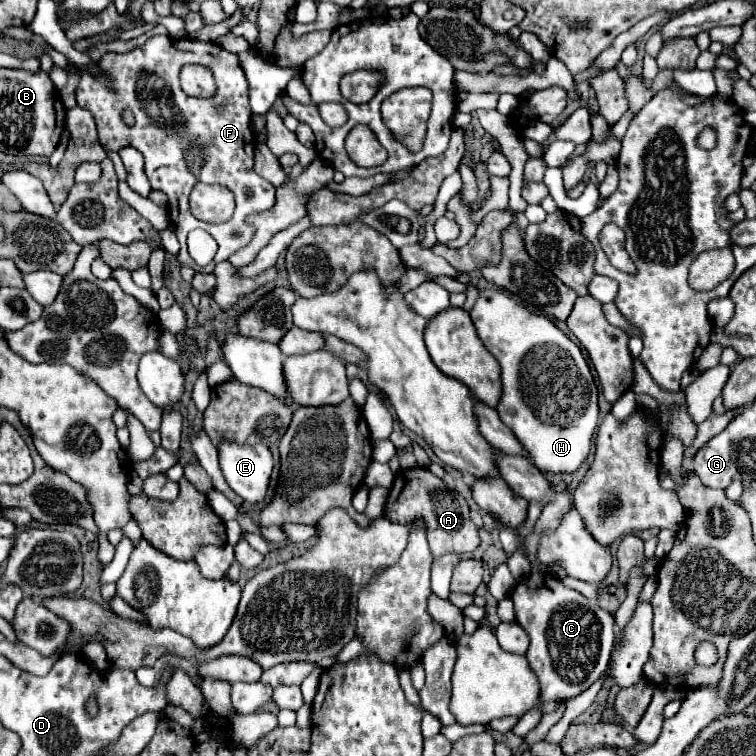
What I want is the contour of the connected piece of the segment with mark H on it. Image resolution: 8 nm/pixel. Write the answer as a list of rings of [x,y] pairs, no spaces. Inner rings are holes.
[[[482,290],[469,315],[479,339],[501,365],[503,397],[497,405],[501,421],[511,427],[515,437],[519,437],[521,445],[529,451],[531,461],[543,473],[575,473],[589,457],[593,433],[599,423],[599,389],[579,345],[557,329],[553,321],[531,313],[515,296],[504,290]]]

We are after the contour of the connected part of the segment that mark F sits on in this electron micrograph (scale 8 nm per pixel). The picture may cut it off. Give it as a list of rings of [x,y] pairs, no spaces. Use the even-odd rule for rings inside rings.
[[[165,35],[151,37],[147,47],[133,53],[103,55],[99,65],[111,75],[109,85],[93,79],[87,71],[81,71],[81,83],[77,87],[77,105],[93,113],[97,123],[99,143],[105,151],[119,151],[133,145],[145,157],[145,173],[153,189],[165,191],[169,197],[169,213],[175,235],[181,243],[177,261],[181,267],[191,267],[195,273],[213,273],[215,265],[229,259],[235,251],[243,249],[251,237],[253,227],[247,225],[247,217],[267,211],[275,205],[275,187],[253,171],[253,135],[251,135],[251,107],[247,97],[247,79],[241,69],[239,57],[225,51],[217,43],[193,41],[193,39],[169,39]],[[185,63],[203,63],[209,67],[217,81],[217,95],[213,99],[197,99],[183,93],[179,85],[179,69]],[[129,109],[135,117],[135,125],[123,123],[121,113]],[[199,147],[205,155],[205,165],[199,175],[193,175],[185,163],[185,151]],[[197,183],[221,183],[235,193],[235,215],[223,225],[211,225],[197,221],[189,213],[189,193]],[[193,229],[205,229],[219,245],[217,257],[211,265],[199,267],[187,253],[187,233]]]

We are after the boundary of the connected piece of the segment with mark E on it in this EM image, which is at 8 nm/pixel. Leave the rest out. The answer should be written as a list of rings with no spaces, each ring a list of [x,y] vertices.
[[[223,441],[219,445],[219,465],[221,465],[221,471],[229,483],[229,487],[241,495],[247,503],[261,503],[267,495],[267,489],[269,489],[269,479],[271,479],[271,473],[273,473],[273,455],[271,451],[265,447],[265,445],[237,445],[237,443],[229,443],[229,441]]]

